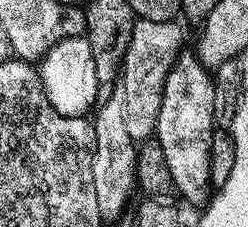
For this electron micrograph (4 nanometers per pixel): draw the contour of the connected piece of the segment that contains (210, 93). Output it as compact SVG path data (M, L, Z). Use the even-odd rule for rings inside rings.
M180 50L175 62L165 77L161 93L161 111L157 113L157 125L153 138L161 145L161 153L165 153L165 161L169 165L169 173L173 173L173 185L180 196L184 195L191 203L206 204L209 199L209 153L211 152L211 136L217 127L214 107L214 81L212 72L203 66L194 50Z

